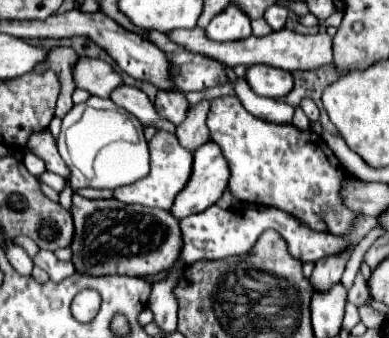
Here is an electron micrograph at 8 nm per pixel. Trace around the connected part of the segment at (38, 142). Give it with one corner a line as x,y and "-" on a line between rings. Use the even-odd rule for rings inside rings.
43,130
43,132
33,134
33,136
29,138
29,142
27,142
27,150
31,150
33,154
37,154
39,158
43,158
49,172
55,172
55,174
59,174
61,178
69,180
71,172
67,170
67,164
65,164
63,158
59,156
55,138
51,136
49,130

